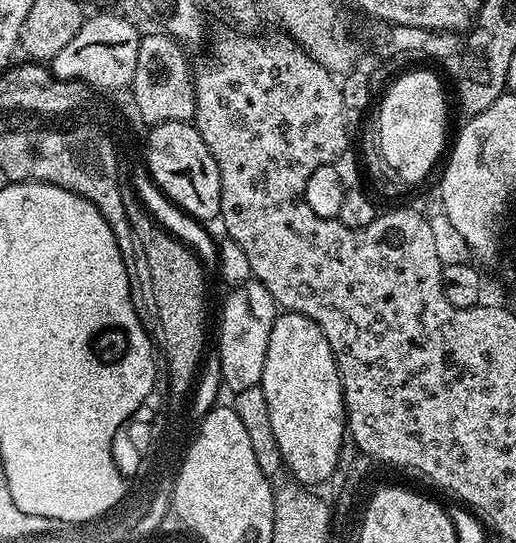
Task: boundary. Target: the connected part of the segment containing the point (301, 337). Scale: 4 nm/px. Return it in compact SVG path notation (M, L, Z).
M277 313L259 386L266 396L266 408L270 408L270 424L274 428L274 440L278 440L281 463L296 477L293 479L297 483L308 488L319 487L331 474L337 473L340 449L344 442L346 446L346 419L336 357L326 336L322 336L322 328L318 328L314 320L301 314Z

